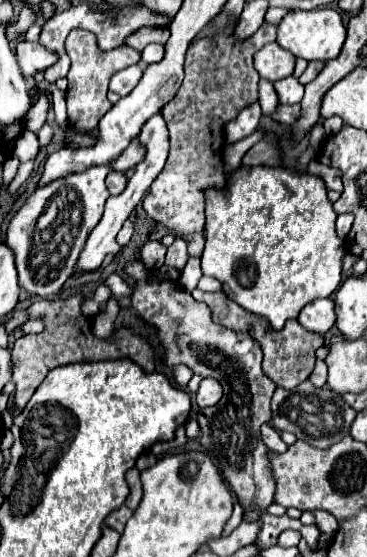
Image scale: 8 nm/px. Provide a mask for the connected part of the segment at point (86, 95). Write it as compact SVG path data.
M74 29L66 41L66 53L72 61L68 77L66 77L68 79L66 105L68 105L70 127L76 133L92 133L98 127L100 117L104 117L104 113L112 107L112 103L106 97L110 77L118 73L120 69L138 63L138 51L132 47L116 47L112 51L100 51L96 47L94 33L84 31L84 29Z

